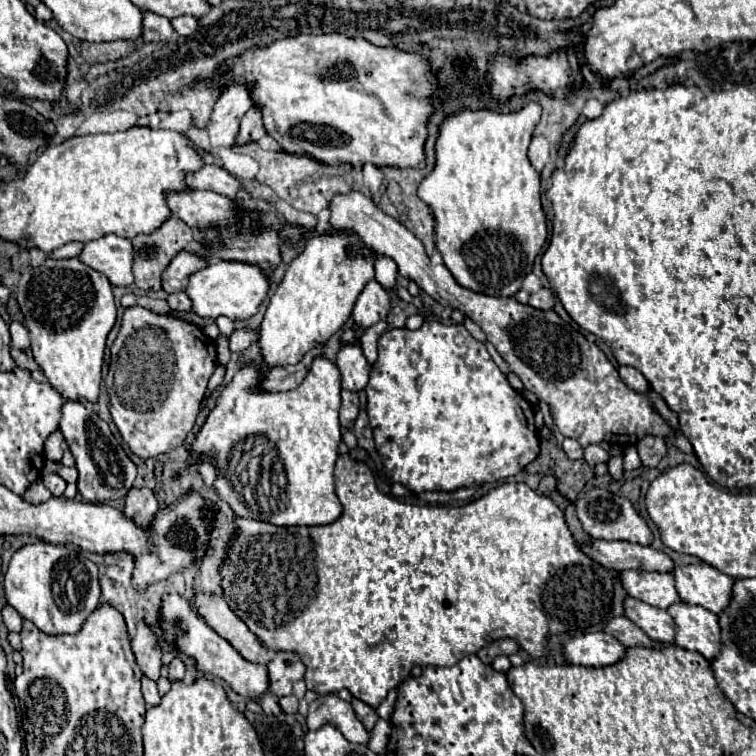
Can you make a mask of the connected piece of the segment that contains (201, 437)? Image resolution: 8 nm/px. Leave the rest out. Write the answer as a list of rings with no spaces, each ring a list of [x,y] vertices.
[[[324,355],[312,361],[312,367],[304,381],[284,393],[260,393],[260,373],[270,367],[266,363],[250,363],[242,367],[234,379],[220,391],[214,409],[208,413],[204,425],[190,445],[190,457],[186,465],[200,465],[202,457],[210,457],[218,477],[214,491],[222,503],[226,503],[238,517],[258,519],[272,525],[328,525],[342,513],[342,505],[334,493],[334,463],[340,445],[340,373],[338,367]]]

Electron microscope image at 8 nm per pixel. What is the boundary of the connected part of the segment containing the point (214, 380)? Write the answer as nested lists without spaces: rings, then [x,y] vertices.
[[[217,364],[217,367],[216,367],[216,370],[215,370],[214,374],[209,379],[207,391],[206,391],[206,393],[204,395],[204,399],[203,399],[202,403],[201,403],[201,405],[203,405],[205,398],[209,395],[210,392],[215,390],[218,386],[222,385],[222,383],[224,381],[225,372],[226,372],[226,367],[221,365],[221,364]]]

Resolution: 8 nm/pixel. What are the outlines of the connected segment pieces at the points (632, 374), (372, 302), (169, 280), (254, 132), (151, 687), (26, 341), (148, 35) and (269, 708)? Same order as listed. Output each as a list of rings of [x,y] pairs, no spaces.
[[[618,367],[618,373],[620,373],[622,381],[624,381],[630,389],[634,389],[634,391],[638,391],[638,393],[646,393],[646,391],[650,389],[650,383],[646,381],[646,377],[644,377],[638,369],[634,369],[634,367]]]
[[[372,279],[360,293],[352,311],[352,319],[356,321],[356,325],[368,329],[380,319],[386,319],[388,311],[390,311],[390,295],[376,279]]]
[[[180,251],[168,265],[168,269],[164,269],[162,273],[162,289],[166,293],[178,293],[184,291],[188,285],[188,277],[202,269],[206,265],[206,261],[198,255],[192,255],[188,251]]]
[[[252,107],[240,121],[240,133],[236,139],[236,145],[248,145],[248,143],[258,143],[266,135],[264,125],[262,125],[262,115],[256,107]]]
[[[142,677],[142,693],[144,693],[144,701],[148,707],[152,705],[158,705],[160,703],[160,695],[158,695],[158,687],[152,679],[146,679]]]
[[[12,321],[10,323],[10,335],[12,335],[12,347],[16,349],[22,349],[26,351],[30,347],[30,337],[28,337],[28,329],[18,323],[18,321]]]
[[[144,11],[142,13],[142,41],[168,41],[174,27],[170,25],[170,19],[160,17],[156,13]]]
[[[266,691],[262,697],[260,697],[260,707],[264,709],[266,715],[278,715],[280,713],[280,705],[278,701],[274,699],[274,695],[270,691]]]

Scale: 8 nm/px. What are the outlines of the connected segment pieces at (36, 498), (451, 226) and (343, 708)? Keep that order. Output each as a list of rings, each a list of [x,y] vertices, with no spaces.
[[[38,479],[36,483],[32,483],[30,485],[30,489],[26,491],[26,501],[28,503],[32,503],[32,505],[40,505],[40,503],[44,503],[44,501],[48,501],[52,497],[52,493],[42,485],[42,481]]]
[[[528,103],[520,111],[472,111],[462,109],[446,117],[438,127],[436,165],[418,185],[418,197],[432,209],[436,219],[436,249],[454,279],[476,293],[512,297],[522,279],[532,271],[536,255],[546,241],[546,215],[540,203],[540,173],[528,159],[528,145],[542,115],[540,103]]]
[[[326,695],[316,697],[308,707],[308,729],[314,731],[320,725],[336,725],[344,737],[352,743],[368,743],[370,733],[364,729],[364,725],[358,721],[352,705],[338,695]]]

